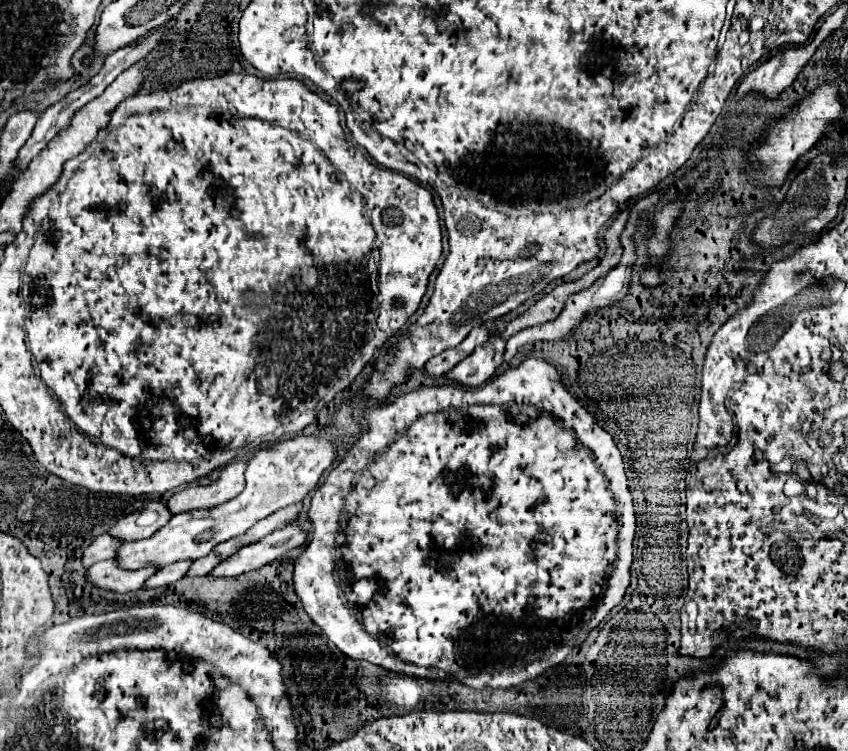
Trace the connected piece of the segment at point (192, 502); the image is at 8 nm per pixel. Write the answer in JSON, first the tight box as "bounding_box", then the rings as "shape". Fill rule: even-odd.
{"bounding_box":[166,461,246,515],"shape":[[[232,461],[222,469],[222,475],[218,481],[214,481],[210,485],[198,485],[198,483],[188,485],[186,489],[182,489],[170,497],[166,507],[172,515],[218,507],[220,503],[226,503],[228,499],[234,499],[236,495],[242,493],[244,471],[246,471],[244,461]]]}

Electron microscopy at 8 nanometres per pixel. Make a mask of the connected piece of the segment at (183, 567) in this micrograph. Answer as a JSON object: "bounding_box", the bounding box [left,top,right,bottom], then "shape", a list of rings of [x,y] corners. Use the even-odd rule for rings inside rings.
{"bounding_box":[144,561,192,589],"shape":[[[180,561],[180,563],[172,563],[168,567],[162,567],[158,569],[146,583],[144,583],[144,589],[156,589],[156,587],[166,587],[178,579],[182,579],[182,575],[186,575],[188,567],[190,567],[192,561]]]}

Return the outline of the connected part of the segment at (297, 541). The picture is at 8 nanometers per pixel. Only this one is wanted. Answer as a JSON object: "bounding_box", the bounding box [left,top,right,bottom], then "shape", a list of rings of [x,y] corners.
{"bounding_box":[210,523,306,577],"shape":[[[290,523],[288,527],[282,527],[280,531],[272,531],[272,535],[266,535],[264,539],[248,547],[242,547],[240,551],[224,559],[220,565],[216,565],[210,571],[210,577],[238,577],[242,573],[260,569],[262,565],[282,557],[286,551],[300,547],[304,541],[306,541],[306,533],[296,523]]]}

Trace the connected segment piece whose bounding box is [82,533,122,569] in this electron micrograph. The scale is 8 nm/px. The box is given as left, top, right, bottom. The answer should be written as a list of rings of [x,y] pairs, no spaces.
[[[100,535],[96,537],[84,551],[82,551],[82,565],[88,569],[92,563],[98,563],[98,561],[104,561],[104,559],[112,559],[116,555],[116,549],[120,547],[122,543],[112,539],[110,535]]]

